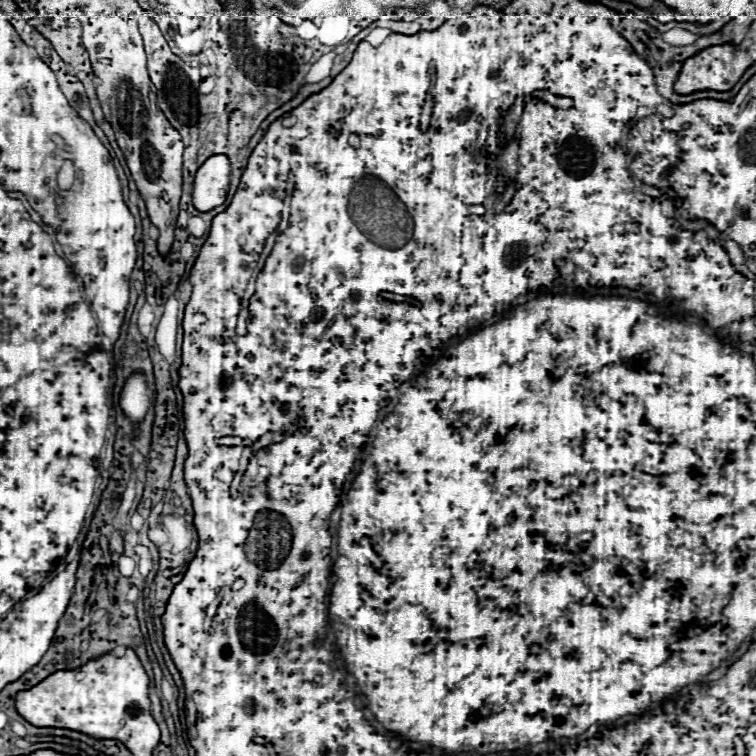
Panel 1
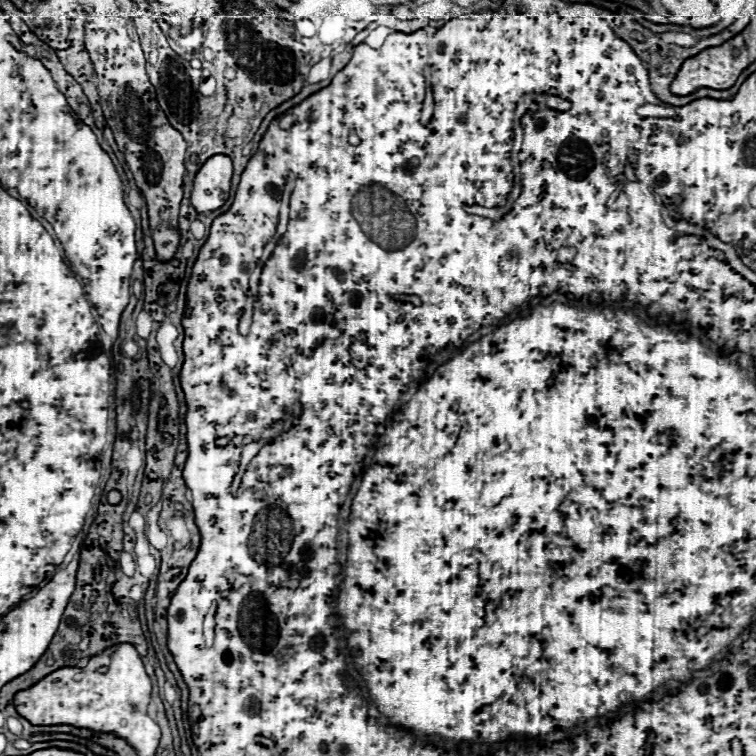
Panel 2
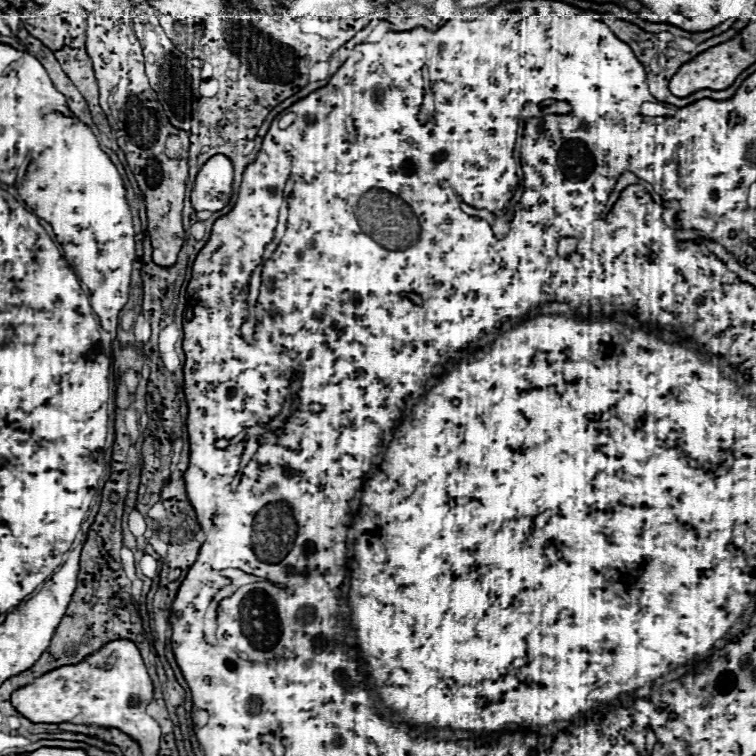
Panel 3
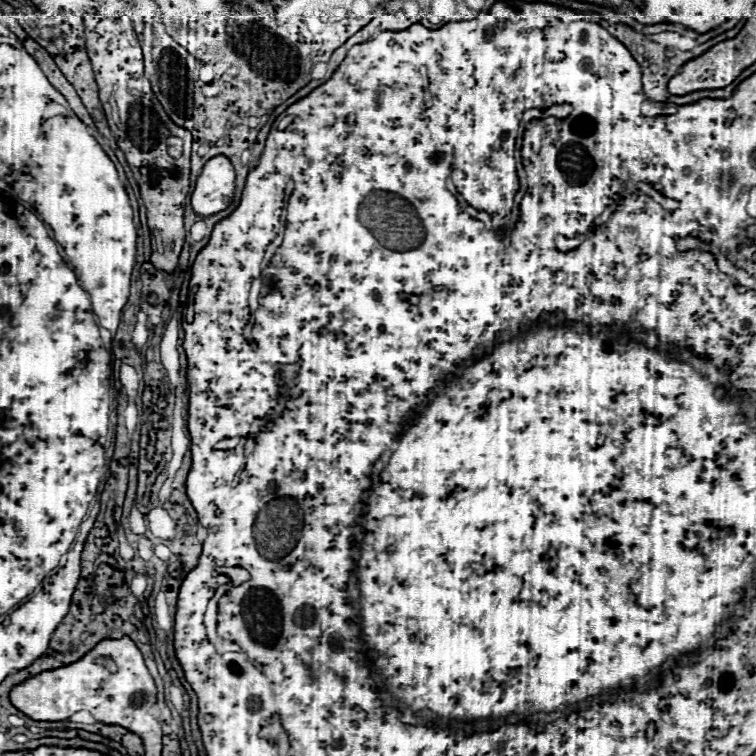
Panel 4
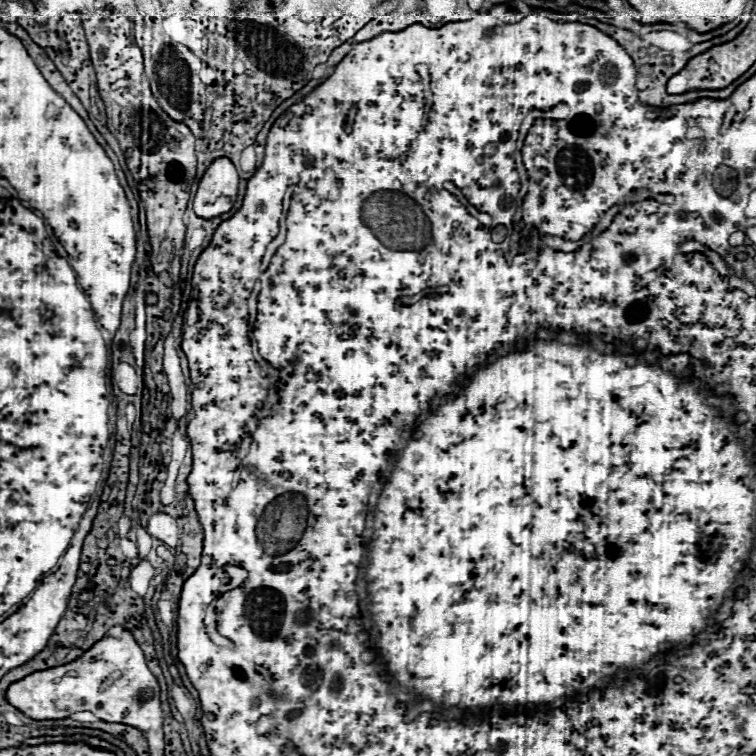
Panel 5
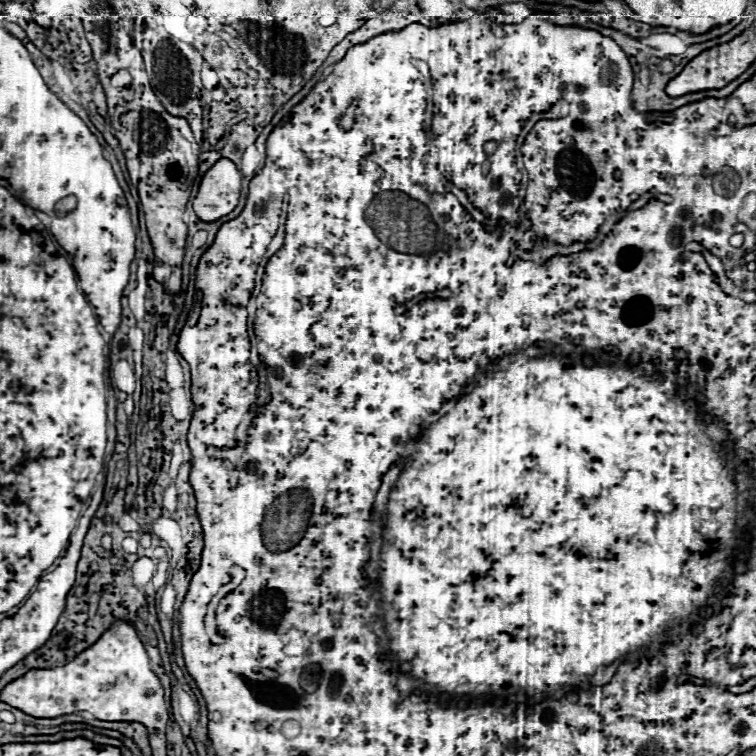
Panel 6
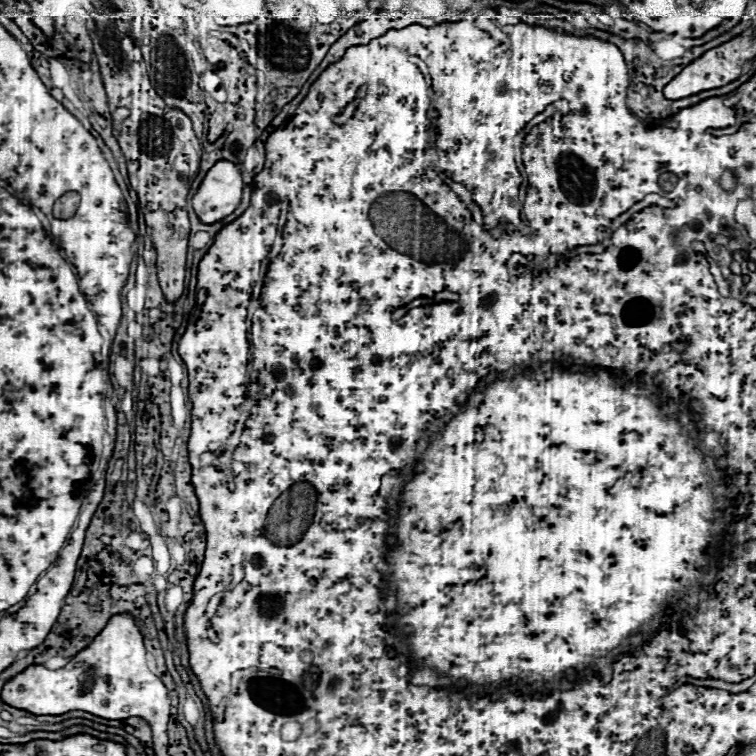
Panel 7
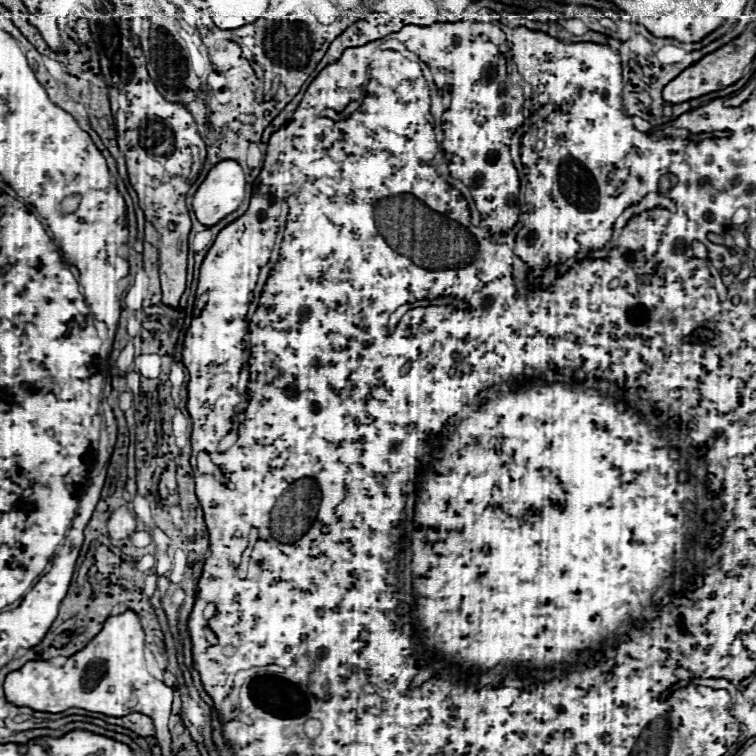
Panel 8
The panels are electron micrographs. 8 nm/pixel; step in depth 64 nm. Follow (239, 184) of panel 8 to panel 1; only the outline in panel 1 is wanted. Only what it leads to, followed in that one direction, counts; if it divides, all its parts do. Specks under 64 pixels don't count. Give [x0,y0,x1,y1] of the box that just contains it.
[192,156,230,212]

